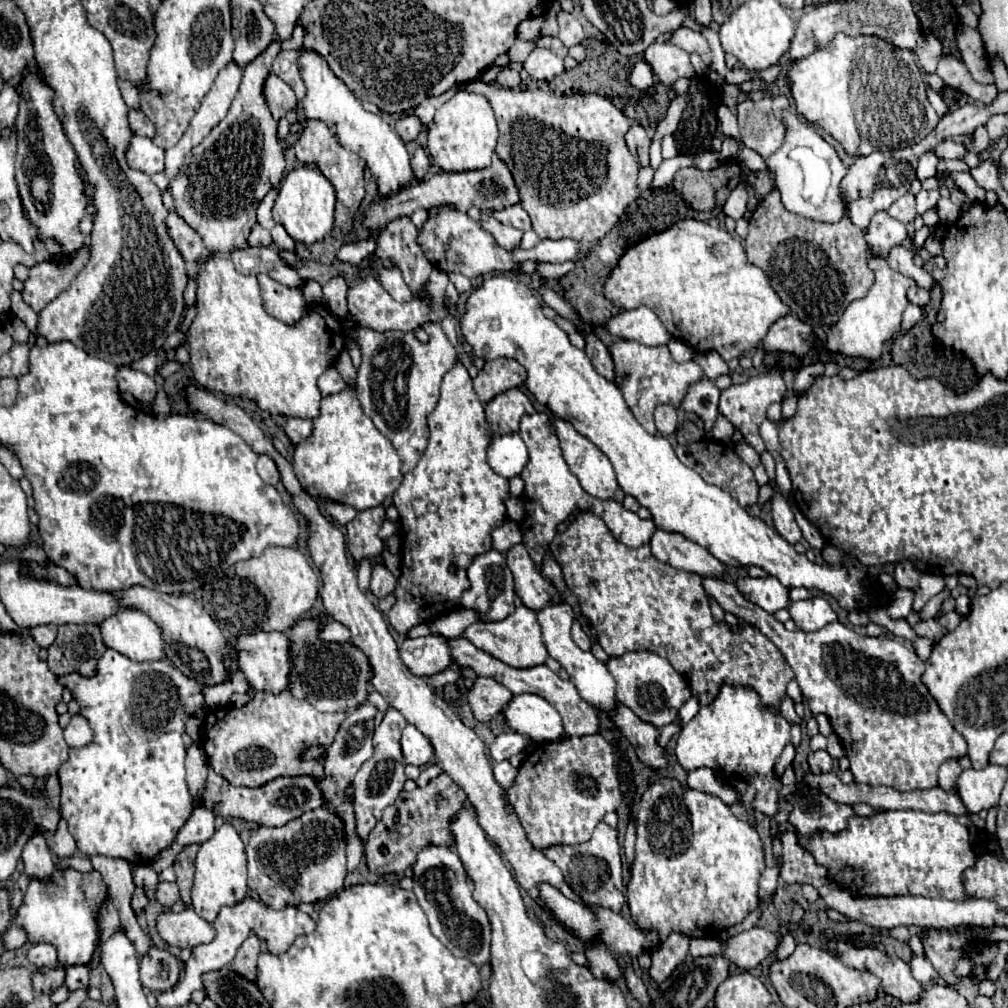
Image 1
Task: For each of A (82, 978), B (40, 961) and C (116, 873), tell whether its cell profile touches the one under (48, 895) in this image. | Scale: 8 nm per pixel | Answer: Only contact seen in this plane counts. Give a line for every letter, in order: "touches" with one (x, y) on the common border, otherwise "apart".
A: touches (75, 964)
B: touches (54, 947)
C: touches (102, 881)

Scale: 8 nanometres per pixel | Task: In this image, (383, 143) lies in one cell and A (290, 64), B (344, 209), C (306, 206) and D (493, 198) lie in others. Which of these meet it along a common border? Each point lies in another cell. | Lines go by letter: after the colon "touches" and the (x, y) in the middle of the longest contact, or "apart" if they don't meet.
A: touches (301, 75)
B: touches (338, 141)
C: apart
D: touches (392, 194)

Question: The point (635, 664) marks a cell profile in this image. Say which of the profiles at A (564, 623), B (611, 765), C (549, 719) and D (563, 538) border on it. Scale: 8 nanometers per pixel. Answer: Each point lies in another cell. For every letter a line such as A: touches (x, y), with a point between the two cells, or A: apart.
A: touches (613, 678)
B: apart
C: apart
D: touches (662, 657)

